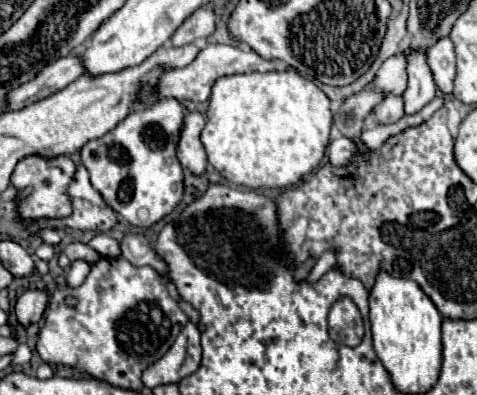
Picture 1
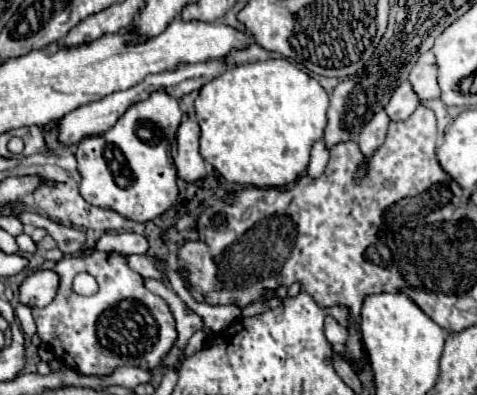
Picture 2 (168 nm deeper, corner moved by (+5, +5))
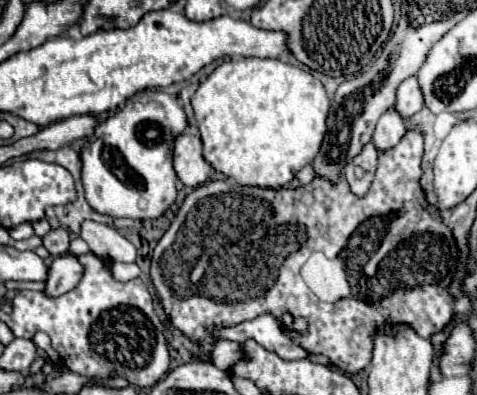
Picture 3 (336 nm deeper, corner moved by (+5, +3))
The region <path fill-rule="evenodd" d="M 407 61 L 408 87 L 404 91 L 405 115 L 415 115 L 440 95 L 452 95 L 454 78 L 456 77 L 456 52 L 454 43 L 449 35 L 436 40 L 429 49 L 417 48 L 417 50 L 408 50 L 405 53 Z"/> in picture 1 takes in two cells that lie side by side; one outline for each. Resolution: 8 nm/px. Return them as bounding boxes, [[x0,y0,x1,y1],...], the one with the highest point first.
[[427,35,456,95],[404,48,437,115]]

